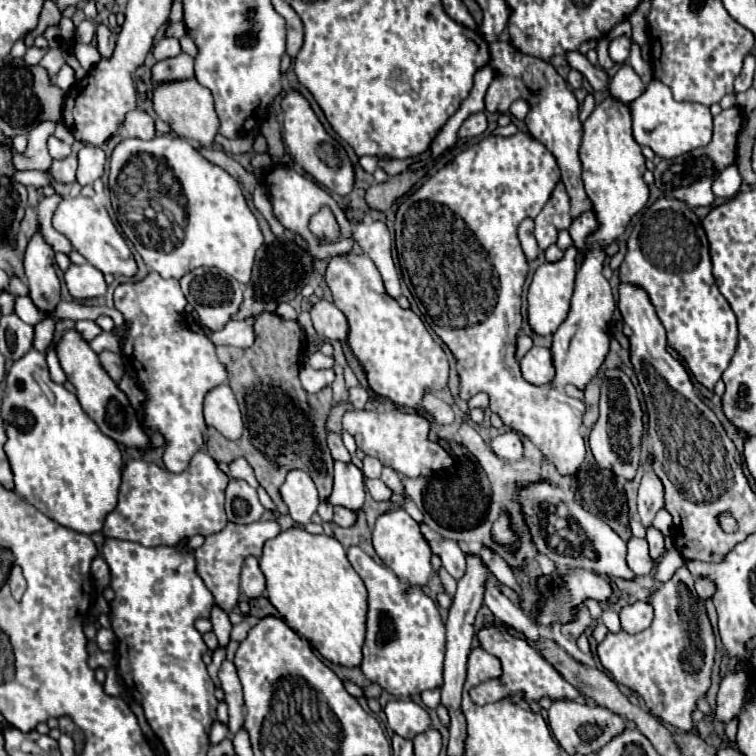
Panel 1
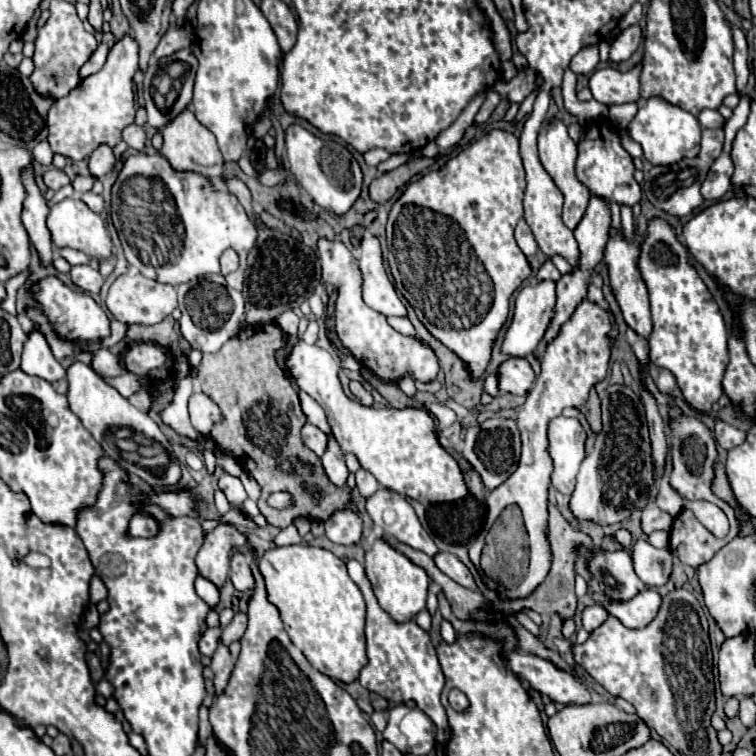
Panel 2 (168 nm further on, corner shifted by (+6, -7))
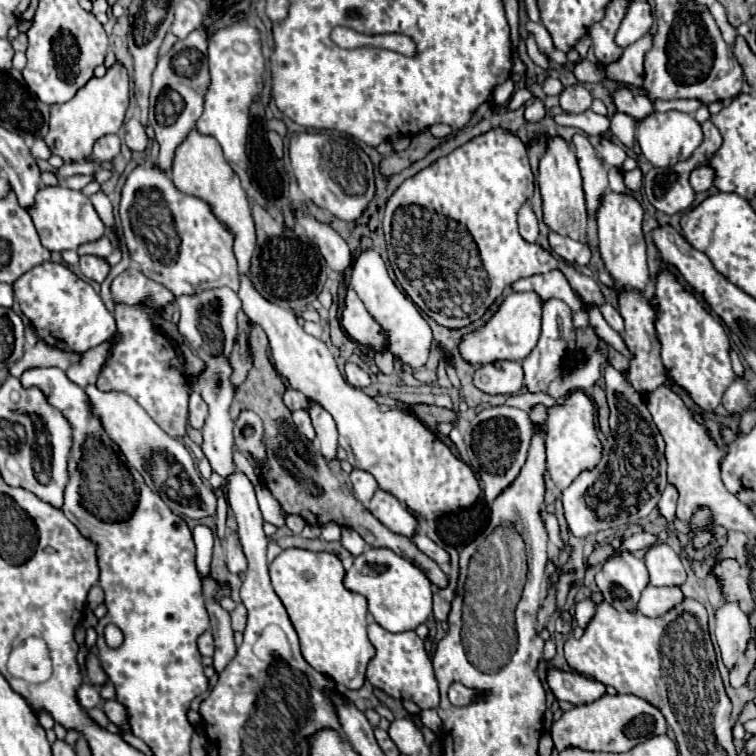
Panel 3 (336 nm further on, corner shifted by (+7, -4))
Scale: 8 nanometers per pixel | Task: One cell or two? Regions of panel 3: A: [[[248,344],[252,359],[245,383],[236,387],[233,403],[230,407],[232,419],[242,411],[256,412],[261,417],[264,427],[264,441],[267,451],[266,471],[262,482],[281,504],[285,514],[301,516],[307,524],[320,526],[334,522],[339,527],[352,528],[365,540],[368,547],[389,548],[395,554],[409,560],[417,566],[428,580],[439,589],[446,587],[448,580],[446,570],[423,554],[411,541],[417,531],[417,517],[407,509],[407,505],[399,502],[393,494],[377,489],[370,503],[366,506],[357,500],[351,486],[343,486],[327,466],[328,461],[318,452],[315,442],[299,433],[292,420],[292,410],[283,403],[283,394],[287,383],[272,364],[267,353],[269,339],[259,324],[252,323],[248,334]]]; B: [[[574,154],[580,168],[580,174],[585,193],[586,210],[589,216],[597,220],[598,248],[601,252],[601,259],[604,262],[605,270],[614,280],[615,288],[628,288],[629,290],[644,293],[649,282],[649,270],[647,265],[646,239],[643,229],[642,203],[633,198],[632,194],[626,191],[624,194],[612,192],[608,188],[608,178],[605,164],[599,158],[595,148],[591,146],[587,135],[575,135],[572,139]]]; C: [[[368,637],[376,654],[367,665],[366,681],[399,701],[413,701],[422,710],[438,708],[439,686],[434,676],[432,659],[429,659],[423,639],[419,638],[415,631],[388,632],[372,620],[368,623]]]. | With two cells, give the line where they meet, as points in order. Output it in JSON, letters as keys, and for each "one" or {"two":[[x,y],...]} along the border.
{"A":{"two":[[366,505],[394,533],[409,537]]},"B":{"two":[[608,188],[600,198],[594,217]]},"C":"one"}

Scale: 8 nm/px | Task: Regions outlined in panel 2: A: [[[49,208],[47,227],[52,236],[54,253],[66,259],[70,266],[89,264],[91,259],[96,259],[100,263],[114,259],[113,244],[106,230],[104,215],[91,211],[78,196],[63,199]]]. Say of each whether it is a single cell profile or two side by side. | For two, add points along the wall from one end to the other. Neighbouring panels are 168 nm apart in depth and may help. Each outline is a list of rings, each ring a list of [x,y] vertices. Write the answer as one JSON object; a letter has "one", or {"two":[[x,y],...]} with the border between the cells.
{"A":{"two":[[54,248],[65,246],[81,250],[90,259]]}}

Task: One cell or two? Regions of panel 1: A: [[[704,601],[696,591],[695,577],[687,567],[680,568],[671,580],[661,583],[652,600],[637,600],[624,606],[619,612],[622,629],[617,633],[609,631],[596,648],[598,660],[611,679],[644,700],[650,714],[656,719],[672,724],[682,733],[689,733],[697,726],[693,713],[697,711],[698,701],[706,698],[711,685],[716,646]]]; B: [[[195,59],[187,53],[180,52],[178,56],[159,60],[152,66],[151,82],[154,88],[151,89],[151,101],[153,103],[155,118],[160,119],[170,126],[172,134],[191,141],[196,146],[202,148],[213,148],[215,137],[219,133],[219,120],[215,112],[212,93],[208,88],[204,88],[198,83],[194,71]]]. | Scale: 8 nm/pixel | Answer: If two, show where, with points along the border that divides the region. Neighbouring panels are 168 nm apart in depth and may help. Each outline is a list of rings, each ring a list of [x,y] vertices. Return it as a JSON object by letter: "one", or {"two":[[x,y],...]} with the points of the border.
{"A":{"two":[[652,600],[653,617],[649,625],[636,633],[622,629]]},"B":{"two":[[194,77],[176,82],[162,82],[154,86]]}}

